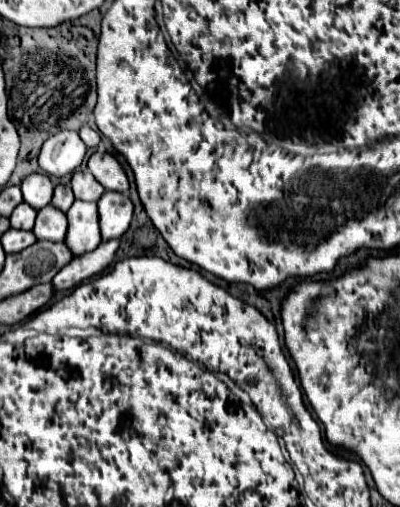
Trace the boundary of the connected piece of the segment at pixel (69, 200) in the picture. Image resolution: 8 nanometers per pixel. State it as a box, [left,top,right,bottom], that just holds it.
[51,184,73,212]

